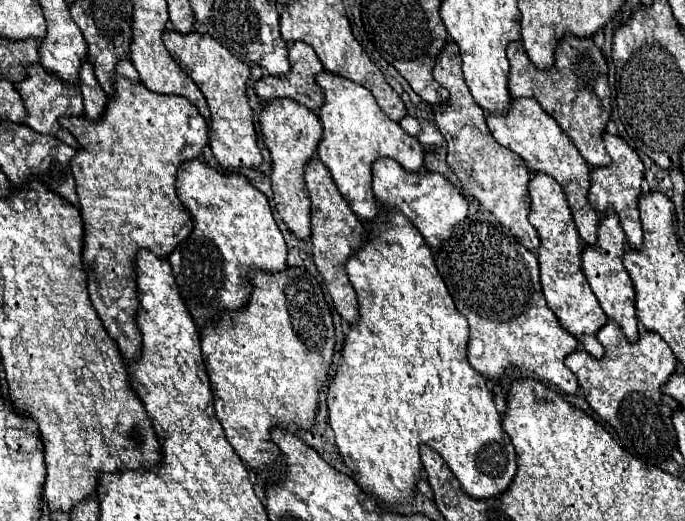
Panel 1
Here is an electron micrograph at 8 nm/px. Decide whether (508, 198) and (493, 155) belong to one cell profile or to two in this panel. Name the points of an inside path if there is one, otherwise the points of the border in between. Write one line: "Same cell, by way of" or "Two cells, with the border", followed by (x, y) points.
Same cell, by way of (502, 179)

